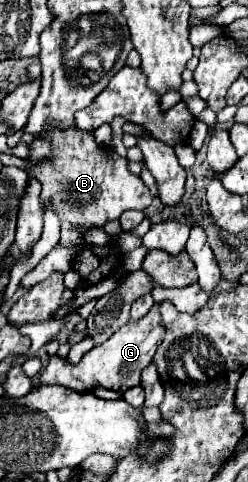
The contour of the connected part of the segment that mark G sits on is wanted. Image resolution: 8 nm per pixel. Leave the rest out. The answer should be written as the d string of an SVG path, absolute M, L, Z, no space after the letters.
M154 305L152 311L148 311L148 315L144 319L140 319L138 323L128 321L106 343L92 347L76 365L70 363L68 357L60 357L56 353L58 343L50 341L46 345L50 359L48 359L48 365L38 375L38 383L40 385L62 385L62 387L68 387L68 389L80 391L80 393L92 391L94 387L100 385L100 387L124 393L128 387L140 385L140 375L152 363L152 357L154 357L156 347L162 341L162 337L164 337L164 327L160 327L158 305Z

